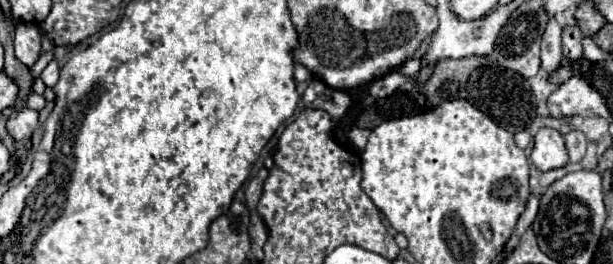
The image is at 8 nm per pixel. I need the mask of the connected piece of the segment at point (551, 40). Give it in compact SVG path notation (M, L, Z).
M551 16L547 26L545 26L543 38L541 38L541 68L547 70L547 72L553 72L553 70L559 68L561 60L563 60L563 54L561 54L561 26Z

